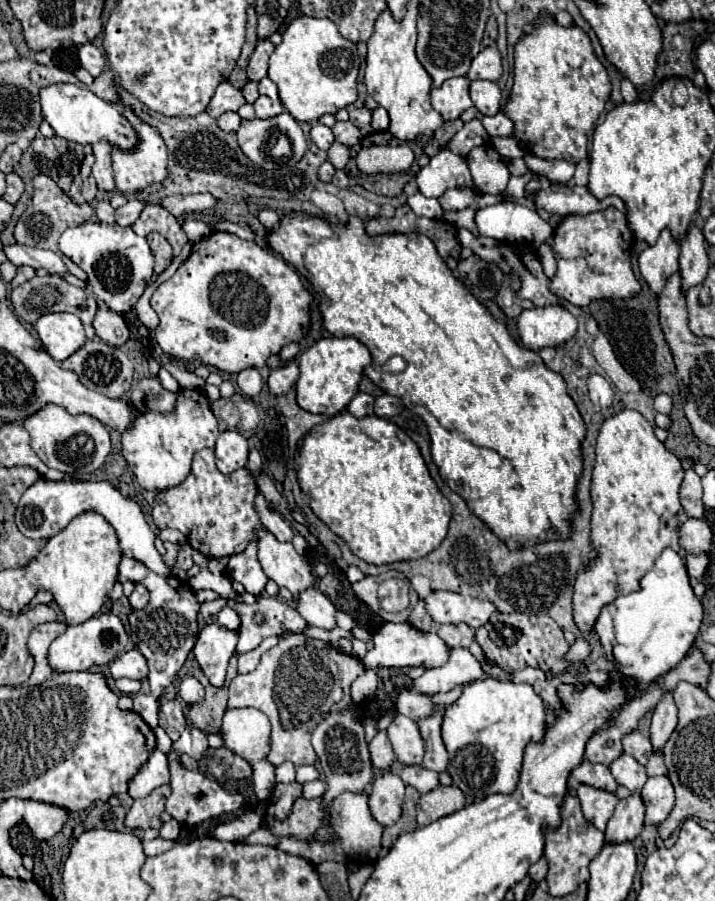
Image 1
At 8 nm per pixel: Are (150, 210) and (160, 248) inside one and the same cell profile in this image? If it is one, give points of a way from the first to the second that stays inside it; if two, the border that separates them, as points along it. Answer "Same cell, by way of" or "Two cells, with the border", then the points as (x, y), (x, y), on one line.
Two cells, with the border (147, 235), (157, 232), (165, 237), (171, 244), (174, 257)

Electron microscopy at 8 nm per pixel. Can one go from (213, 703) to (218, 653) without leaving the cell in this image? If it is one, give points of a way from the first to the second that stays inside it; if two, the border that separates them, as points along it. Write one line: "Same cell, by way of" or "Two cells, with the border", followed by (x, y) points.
Two cells, with the border (198, 667), (203, 670), (211, 685), (222, 687), (225, 682), (229, 659), (236, 652)

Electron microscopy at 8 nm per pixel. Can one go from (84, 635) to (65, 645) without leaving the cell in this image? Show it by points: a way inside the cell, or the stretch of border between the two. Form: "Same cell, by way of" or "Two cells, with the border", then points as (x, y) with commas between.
Same cell, by way of (72, 633)

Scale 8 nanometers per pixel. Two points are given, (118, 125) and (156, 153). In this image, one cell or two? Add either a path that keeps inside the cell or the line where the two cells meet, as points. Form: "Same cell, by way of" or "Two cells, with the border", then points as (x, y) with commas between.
Two cells, with the border (112, 148), (120, 149), (121, 151), (132, 151), (139, 144), (137, 131), (135, 131), (133, 124), (123, 115), (121, 108)

